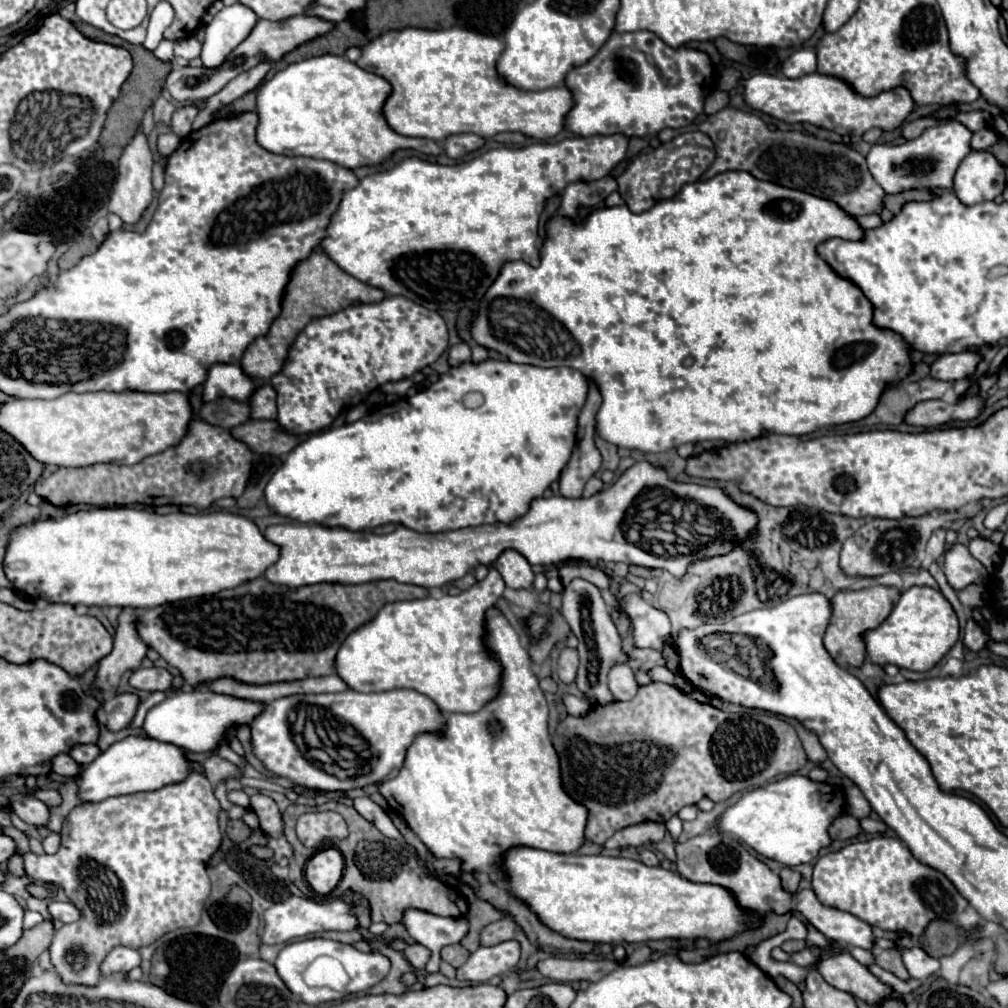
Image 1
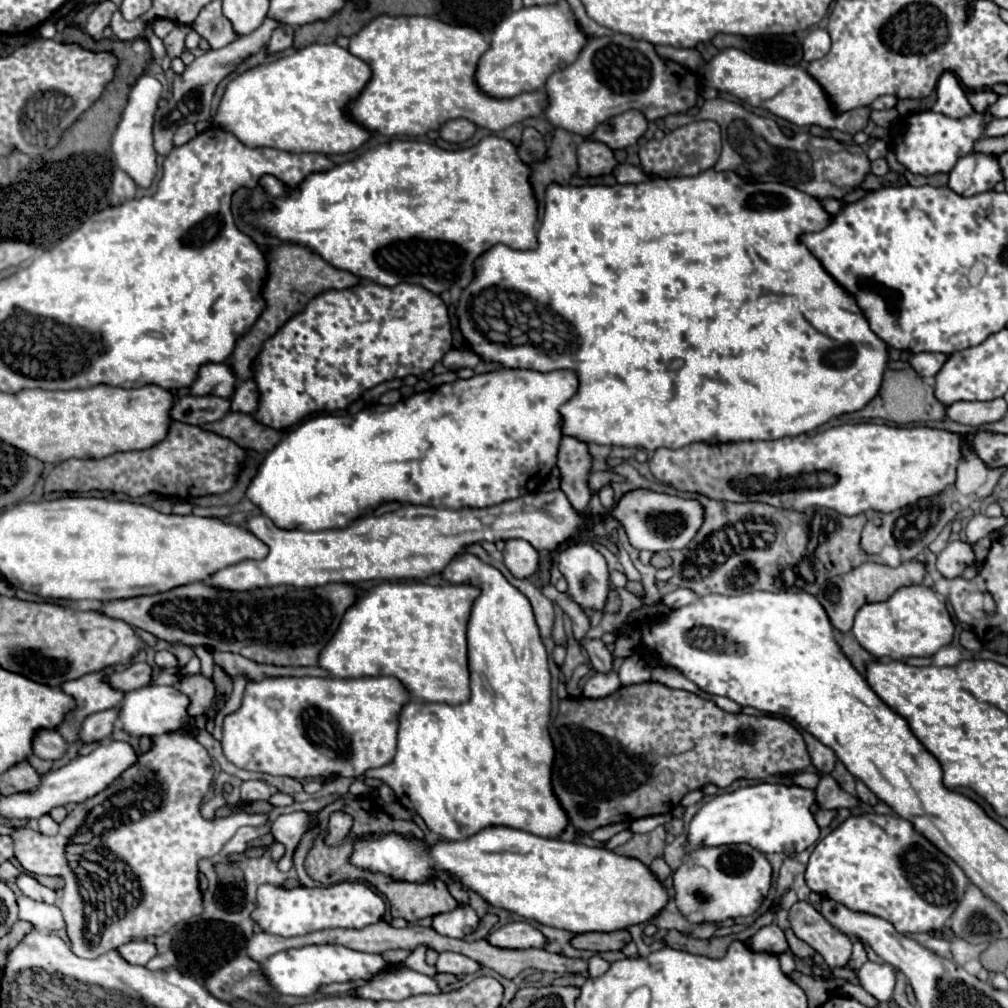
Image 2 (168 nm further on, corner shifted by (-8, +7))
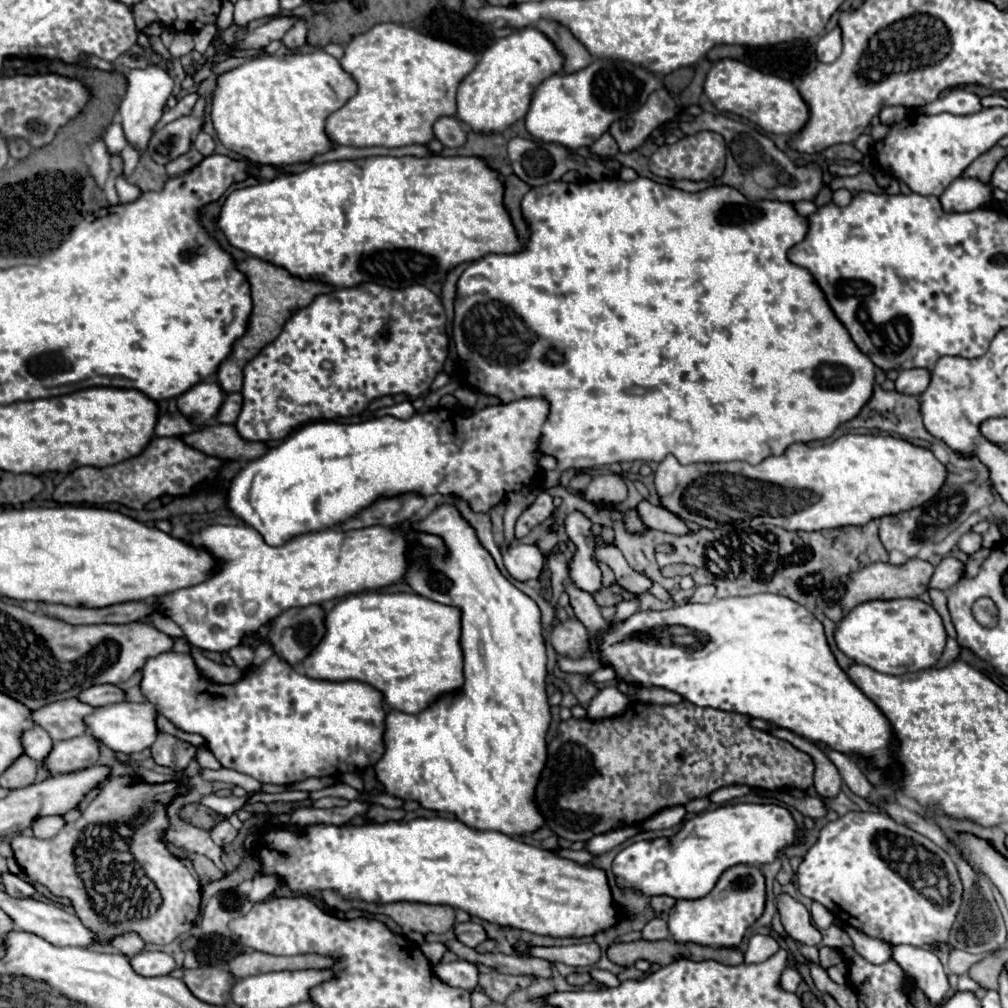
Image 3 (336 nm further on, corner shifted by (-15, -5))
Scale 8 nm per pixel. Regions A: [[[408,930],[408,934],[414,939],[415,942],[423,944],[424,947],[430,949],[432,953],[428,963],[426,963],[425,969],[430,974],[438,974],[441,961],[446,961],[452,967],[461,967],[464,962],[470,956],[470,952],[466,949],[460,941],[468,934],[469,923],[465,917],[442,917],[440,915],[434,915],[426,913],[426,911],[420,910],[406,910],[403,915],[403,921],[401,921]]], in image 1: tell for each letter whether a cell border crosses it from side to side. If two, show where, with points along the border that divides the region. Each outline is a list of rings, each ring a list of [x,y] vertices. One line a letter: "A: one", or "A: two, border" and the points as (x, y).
A: two, border (459, 943), (456, 942), (444, 946), (438, 953), (443, 959)

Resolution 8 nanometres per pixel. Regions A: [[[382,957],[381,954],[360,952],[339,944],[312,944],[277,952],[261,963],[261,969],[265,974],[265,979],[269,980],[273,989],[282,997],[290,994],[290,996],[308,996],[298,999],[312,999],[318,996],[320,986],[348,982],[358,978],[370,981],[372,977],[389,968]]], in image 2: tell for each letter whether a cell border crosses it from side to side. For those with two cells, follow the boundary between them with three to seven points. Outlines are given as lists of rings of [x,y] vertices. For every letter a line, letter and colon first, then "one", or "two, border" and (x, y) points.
A: one

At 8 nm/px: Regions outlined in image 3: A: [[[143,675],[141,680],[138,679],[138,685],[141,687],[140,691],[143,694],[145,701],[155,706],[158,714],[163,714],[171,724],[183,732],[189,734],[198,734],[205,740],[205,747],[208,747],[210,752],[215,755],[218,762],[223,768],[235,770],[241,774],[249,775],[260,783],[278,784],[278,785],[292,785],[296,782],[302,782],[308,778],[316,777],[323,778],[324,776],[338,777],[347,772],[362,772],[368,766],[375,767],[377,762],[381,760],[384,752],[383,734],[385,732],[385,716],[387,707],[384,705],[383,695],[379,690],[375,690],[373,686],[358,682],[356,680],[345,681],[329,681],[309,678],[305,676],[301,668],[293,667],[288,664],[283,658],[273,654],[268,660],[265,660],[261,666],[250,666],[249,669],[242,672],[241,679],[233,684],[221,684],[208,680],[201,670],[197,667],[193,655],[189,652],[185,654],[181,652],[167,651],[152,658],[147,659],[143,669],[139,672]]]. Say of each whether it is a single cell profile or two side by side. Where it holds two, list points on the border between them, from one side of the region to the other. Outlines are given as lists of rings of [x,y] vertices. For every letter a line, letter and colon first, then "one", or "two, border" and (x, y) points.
A: one

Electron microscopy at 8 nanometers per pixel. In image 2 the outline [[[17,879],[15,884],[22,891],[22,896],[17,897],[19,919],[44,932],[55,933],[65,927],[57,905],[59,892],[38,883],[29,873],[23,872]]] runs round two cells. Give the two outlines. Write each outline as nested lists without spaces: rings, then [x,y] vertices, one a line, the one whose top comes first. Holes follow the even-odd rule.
[[[23,872],[17,879],[15,884],[26,897],[45,904],[57,905],[59,892],[38,883],[33,875]]]
[[[23,895],[17,897],[19,919],[33,924],[35,929],[56,932],[65,927],[62,911],[58,905],[45,904]]]

